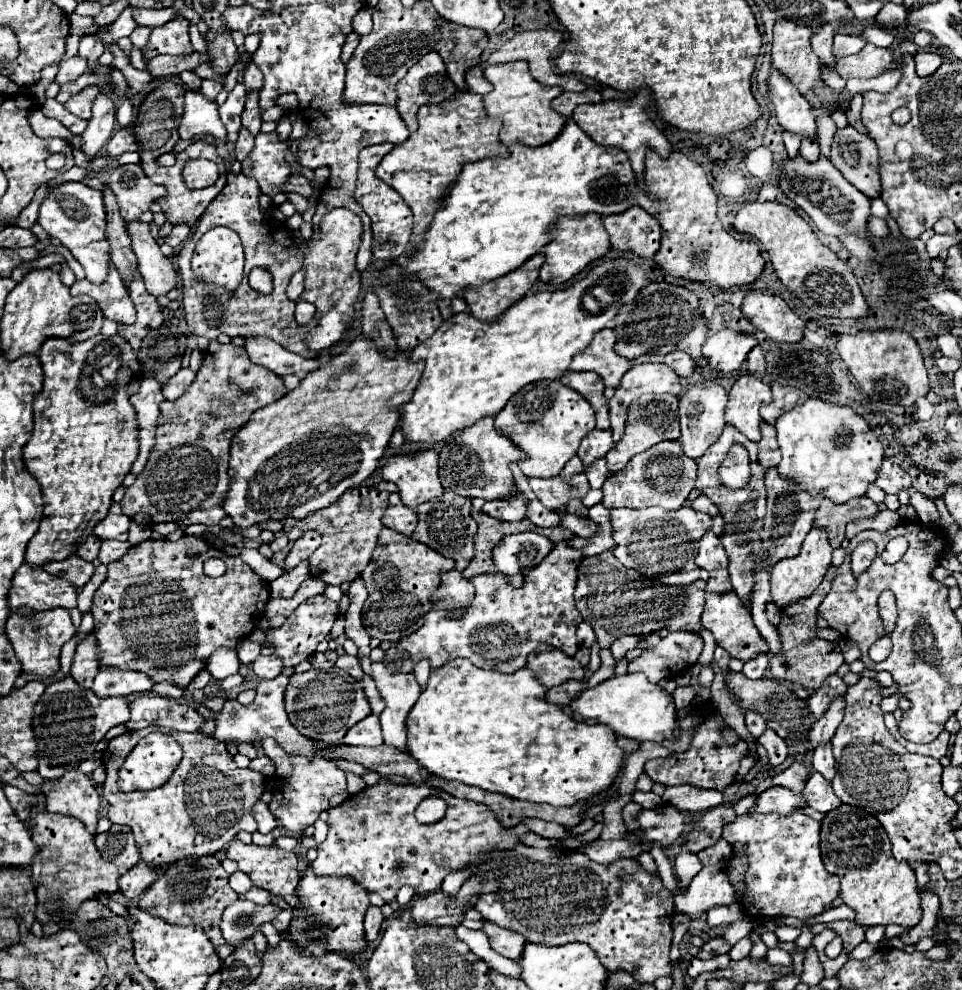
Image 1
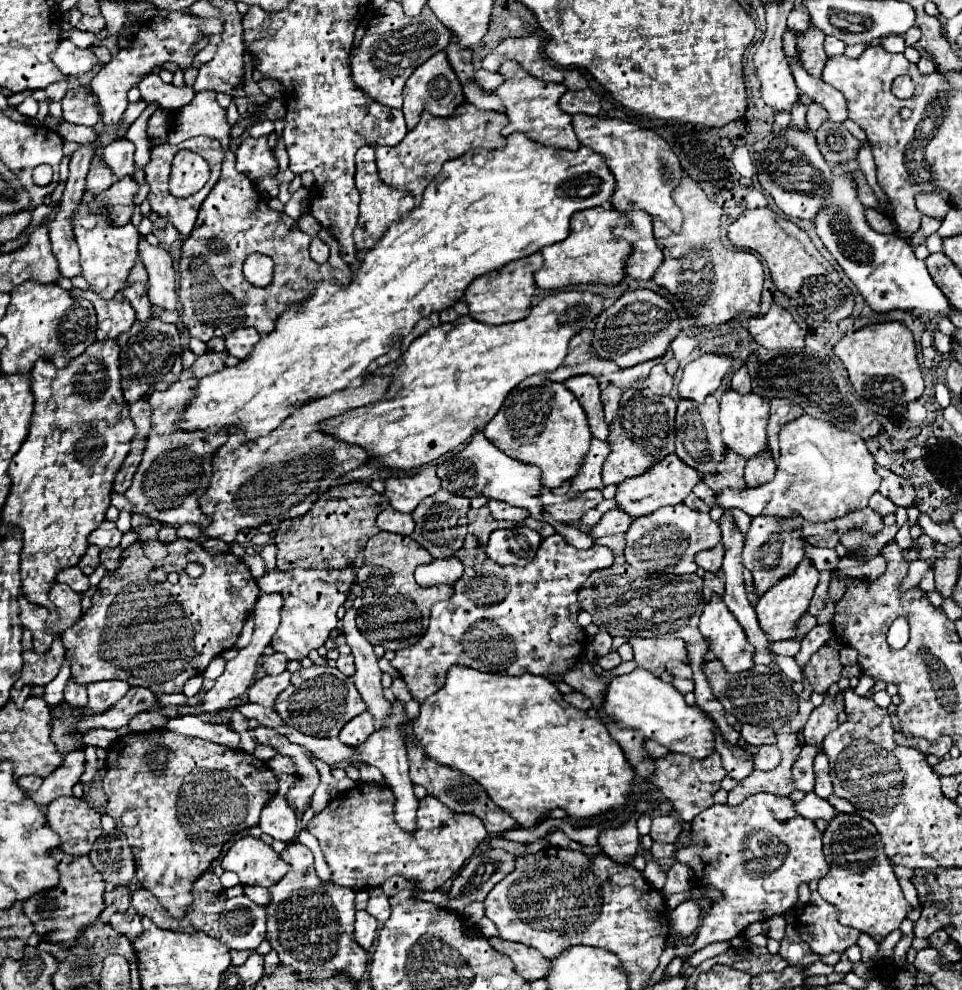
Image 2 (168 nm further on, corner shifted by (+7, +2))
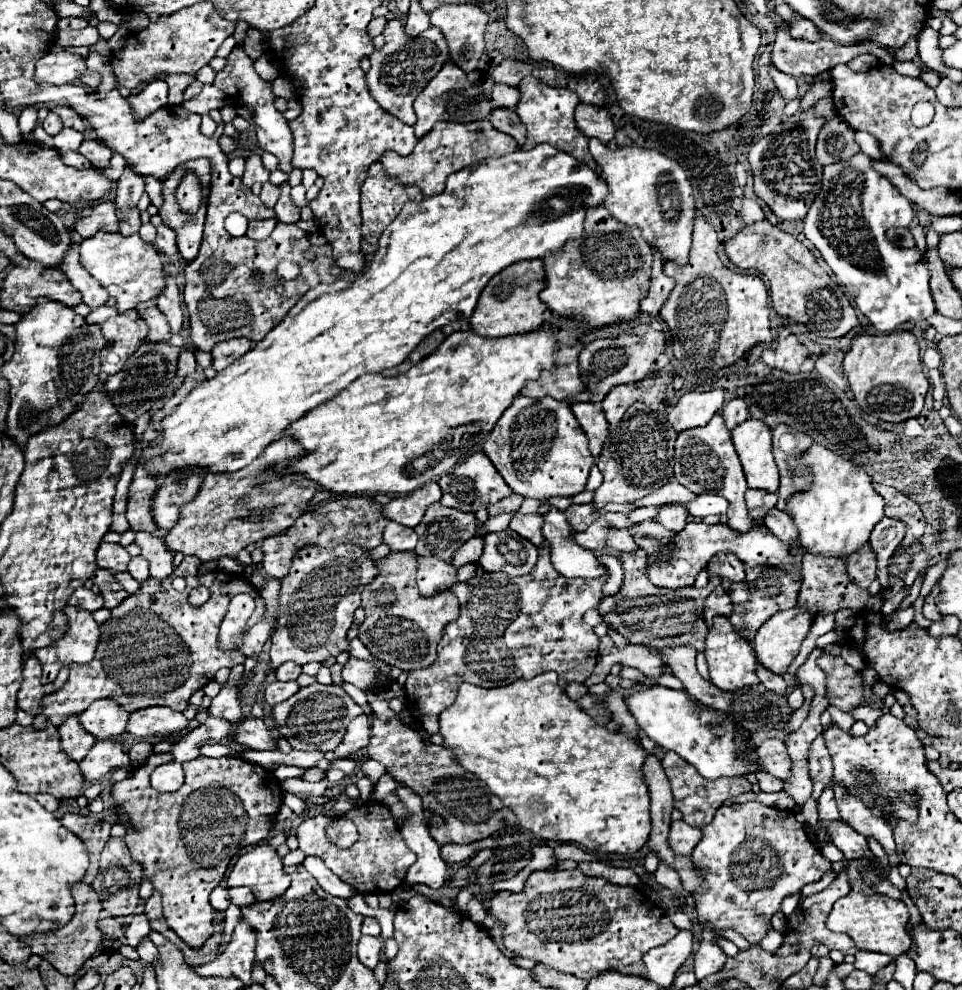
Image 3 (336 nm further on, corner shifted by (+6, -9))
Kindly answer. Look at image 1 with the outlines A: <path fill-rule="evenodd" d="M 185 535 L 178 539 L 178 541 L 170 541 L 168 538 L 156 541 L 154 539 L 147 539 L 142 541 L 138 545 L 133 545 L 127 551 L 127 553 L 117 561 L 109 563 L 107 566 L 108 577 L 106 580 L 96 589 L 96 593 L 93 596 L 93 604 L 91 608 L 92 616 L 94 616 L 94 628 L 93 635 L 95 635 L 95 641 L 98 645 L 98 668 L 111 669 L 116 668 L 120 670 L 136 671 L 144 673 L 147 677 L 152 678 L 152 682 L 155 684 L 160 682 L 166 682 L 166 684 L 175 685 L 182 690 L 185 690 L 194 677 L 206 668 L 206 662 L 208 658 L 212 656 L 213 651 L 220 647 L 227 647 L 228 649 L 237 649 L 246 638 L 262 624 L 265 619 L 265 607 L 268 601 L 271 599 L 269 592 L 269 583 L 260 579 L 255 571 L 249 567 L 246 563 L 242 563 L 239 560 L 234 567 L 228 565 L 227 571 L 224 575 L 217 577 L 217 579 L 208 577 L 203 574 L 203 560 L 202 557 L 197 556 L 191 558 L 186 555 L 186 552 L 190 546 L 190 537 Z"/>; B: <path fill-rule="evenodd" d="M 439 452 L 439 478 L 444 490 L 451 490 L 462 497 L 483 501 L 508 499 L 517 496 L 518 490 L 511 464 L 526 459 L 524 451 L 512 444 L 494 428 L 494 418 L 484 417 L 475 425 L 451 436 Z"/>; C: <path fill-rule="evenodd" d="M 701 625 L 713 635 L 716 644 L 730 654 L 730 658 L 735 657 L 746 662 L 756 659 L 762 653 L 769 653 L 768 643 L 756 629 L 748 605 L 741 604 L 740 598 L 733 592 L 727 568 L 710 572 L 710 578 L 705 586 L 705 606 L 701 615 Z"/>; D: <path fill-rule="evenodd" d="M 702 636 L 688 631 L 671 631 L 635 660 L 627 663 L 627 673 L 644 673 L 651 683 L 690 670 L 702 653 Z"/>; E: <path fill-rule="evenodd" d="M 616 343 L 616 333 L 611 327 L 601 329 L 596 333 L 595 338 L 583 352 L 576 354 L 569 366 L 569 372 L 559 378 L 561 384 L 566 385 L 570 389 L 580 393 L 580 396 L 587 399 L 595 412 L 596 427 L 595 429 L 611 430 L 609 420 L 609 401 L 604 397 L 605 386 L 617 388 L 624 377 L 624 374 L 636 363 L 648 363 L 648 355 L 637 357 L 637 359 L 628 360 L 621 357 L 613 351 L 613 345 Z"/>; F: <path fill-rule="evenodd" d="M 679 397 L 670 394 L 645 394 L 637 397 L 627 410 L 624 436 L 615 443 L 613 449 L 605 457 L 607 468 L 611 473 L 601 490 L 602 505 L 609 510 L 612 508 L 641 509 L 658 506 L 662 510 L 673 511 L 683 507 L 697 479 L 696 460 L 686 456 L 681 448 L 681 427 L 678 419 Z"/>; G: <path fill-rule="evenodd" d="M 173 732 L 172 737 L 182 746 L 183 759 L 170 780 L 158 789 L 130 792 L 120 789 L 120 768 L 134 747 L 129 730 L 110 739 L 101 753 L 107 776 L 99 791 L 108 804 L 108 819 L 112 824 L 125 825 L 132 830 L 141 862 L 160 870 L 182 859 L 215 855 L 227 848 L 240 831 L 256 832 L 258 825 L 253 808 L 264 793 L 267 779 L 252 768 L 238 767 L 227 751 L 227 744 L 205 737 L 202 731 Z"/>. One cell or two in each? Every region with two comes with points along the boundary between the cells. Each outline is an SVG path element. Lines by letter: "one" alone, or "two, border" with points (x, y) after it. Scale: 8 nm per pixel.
A: one
B: one
C: two, border (732, 591), (718, 592), (705, 592)
D: one
E: two, border (569, 372), (593, 371), (605, 385)
F: two, border (678, 440), (661, 440), (653, 444), (636, 454), (618, 472), (611, 474)
G: one

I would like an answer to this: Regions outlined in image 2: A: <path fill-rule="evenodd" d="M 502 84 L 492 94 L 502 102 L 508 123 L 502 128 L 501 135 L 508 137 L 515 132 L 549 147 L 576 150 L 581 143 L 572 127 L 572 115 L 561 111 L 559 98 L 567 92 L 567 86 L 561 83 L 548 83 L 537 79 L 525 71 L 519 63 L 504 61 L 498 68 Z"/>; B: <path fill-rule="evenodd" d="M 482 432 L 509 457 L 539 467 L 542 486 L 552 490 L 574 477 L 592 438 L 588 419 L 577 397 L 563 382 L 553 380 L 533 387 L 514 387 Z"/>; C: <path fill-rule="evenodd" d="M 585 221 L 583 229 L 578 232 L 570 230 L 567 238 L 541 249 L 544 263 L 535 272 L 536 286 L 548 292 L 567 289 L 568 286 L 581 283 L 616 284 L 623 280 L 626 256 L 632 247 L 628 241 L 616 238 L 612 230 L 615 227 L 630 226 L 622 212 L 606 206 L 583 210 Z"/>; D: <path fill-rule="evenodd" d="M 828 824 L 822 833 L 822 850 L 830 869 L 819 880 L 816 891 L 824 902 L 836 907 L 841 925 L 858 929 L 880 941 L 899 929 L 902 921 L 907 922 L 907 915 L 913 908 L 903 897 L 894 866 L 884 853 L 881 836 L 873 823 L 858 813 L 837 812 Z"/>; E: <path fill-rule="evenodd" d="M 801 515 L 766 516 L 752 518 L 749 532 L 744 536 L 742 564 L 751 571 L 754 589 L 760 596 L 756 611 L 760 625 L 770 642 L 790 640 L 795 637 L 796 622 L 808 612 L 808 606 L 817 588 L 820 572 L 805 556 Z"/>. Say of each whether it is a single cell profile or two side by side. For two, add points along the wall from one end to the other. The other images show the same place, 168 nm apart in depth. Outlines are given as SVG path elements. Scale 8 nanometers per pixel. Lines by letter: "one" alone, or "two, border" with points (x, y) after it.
A: one
B: one
C: one
D: one
E: two, border (804, 555), (791, 571), (782, 575), (760, 596)

